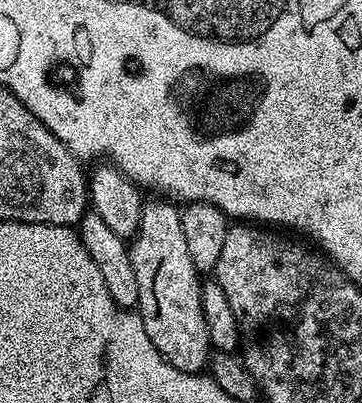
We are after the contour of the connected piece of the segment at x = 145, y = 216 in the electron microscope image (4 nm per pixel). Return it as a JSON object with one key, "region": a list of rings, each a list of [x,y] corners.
{"region":[[[147,201],[143,205],[140,228],[128,246],[132,272],[136,272],[136,312],[142,317],[148,340],[156,344],[158,353],[164,356],[164,360],[168,360],[168,364],[172,364],[172,368],[180,368],[180,372],[189,374],[201,374],[207,369],[212,353],[208,340],[208,324],[204,324],[202,282],[198,269],[192,264],[192,256],[188,256],[184,231],[180,229],[181,209],[173,201],[158,201],[162,202]]]}

